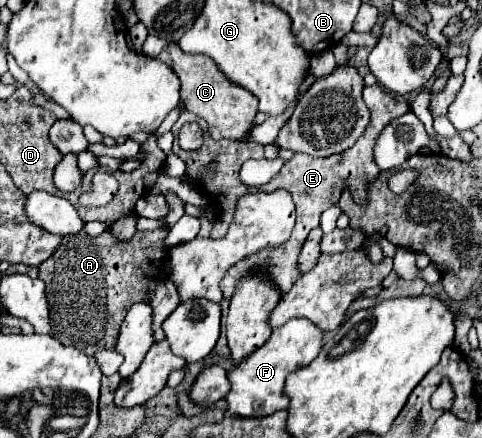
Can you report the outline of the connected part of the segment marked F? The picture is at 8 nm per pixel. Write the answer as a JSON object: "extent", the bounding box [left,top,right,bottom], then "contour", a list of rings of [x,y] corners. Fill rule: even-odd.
{"extent":[226,318,324,416],"contour":[[[294,318],[284,326],[276,328],[268,342],[250,354],[244,362],[234,366],[228,372],[232,390],[226,396],[230,416],[268,416],[278,410],[284,410],[290,404],[290,398],[284,392],[286,376],[298,368],[308,366],[322,348],[324,332],[306,318]]]}

